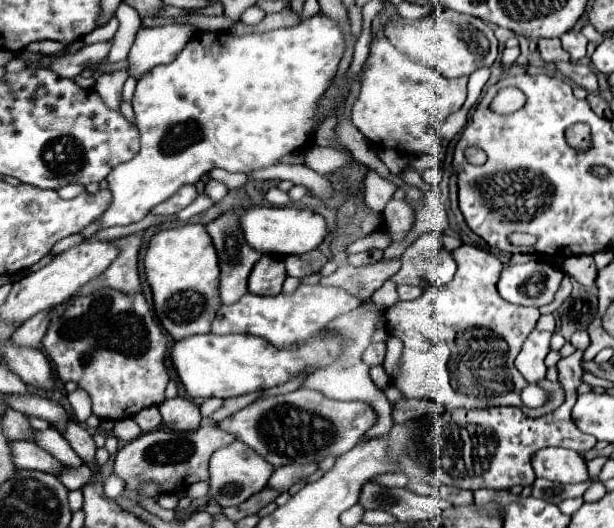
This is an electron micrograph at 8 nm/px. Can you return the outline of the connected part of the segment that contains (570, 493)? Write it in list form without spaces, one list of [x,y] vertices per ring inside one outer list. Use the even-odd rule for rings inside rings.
[[[535,479],[533,483],[533,497],[543,499],[543,501],[551,501],[551,503],[559,503],[563,499],[569,497],[583,497],[583,493],[591,487],[591,479],[583,481],[579,485],[561,485],[555,481],[547,481],[547,479]]]

